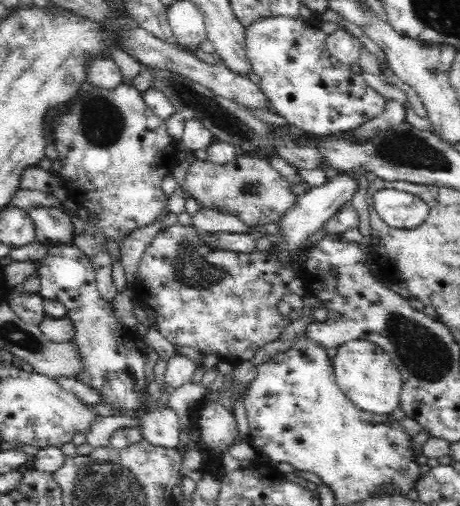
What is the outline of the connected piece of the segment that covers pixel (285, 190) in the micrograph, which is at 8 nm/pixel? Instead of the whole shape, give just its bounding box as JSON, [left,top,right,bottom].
[184,155,309,228]

